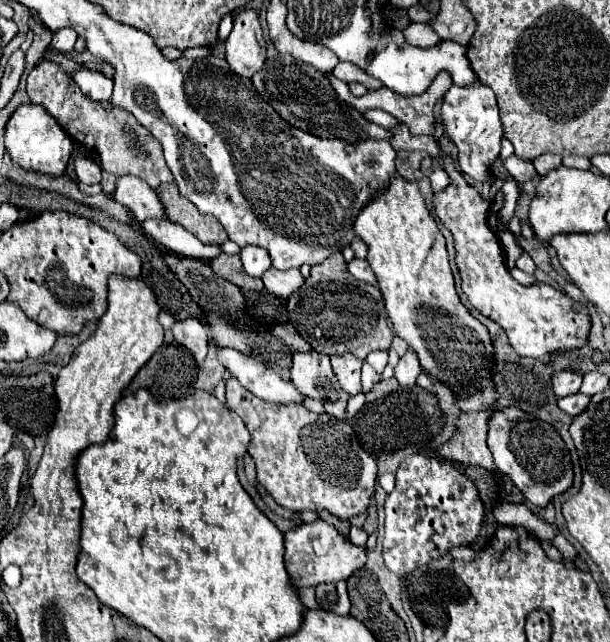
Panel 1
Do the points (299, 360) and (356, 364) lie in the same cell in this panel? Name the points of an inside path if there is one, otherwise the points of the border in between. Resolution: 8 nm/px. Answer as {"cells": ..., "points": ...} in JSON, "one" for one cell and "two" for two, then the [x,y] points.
{"cells":"two","points":[[329,356],[332,369],[334,370],[334,373],[337,377],[337,382],[340,382],[342,389],[344,391],[347,391],[351,396]]}

